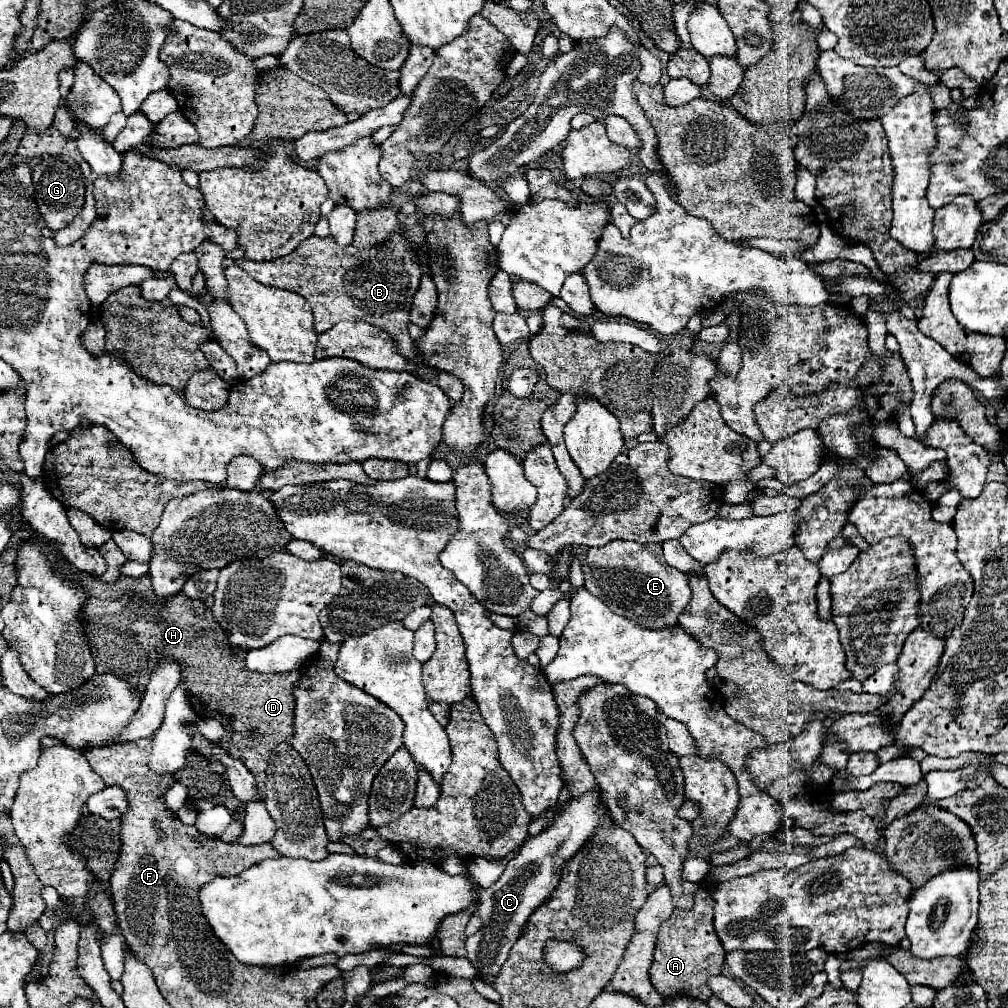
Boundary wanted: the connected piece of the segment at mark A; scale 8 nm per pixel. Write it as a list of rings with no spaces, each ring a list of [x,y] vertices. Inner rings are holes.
[[[702,882],[696,896],[694,896],[694,908],[690,912],[676,910],[674,916],[666,922],[662,922],[658,932],[658,942],[654,948],[654,962],[650,968],[650,980],[654,988],[668,998],[670,994],[694,994],[694,998],[708,1000],[712,992],[708,990],[708,978],[722,974],[724,964],[724,948],[720,938],[716,936],[712,928],[712,892],[714,884]]]

